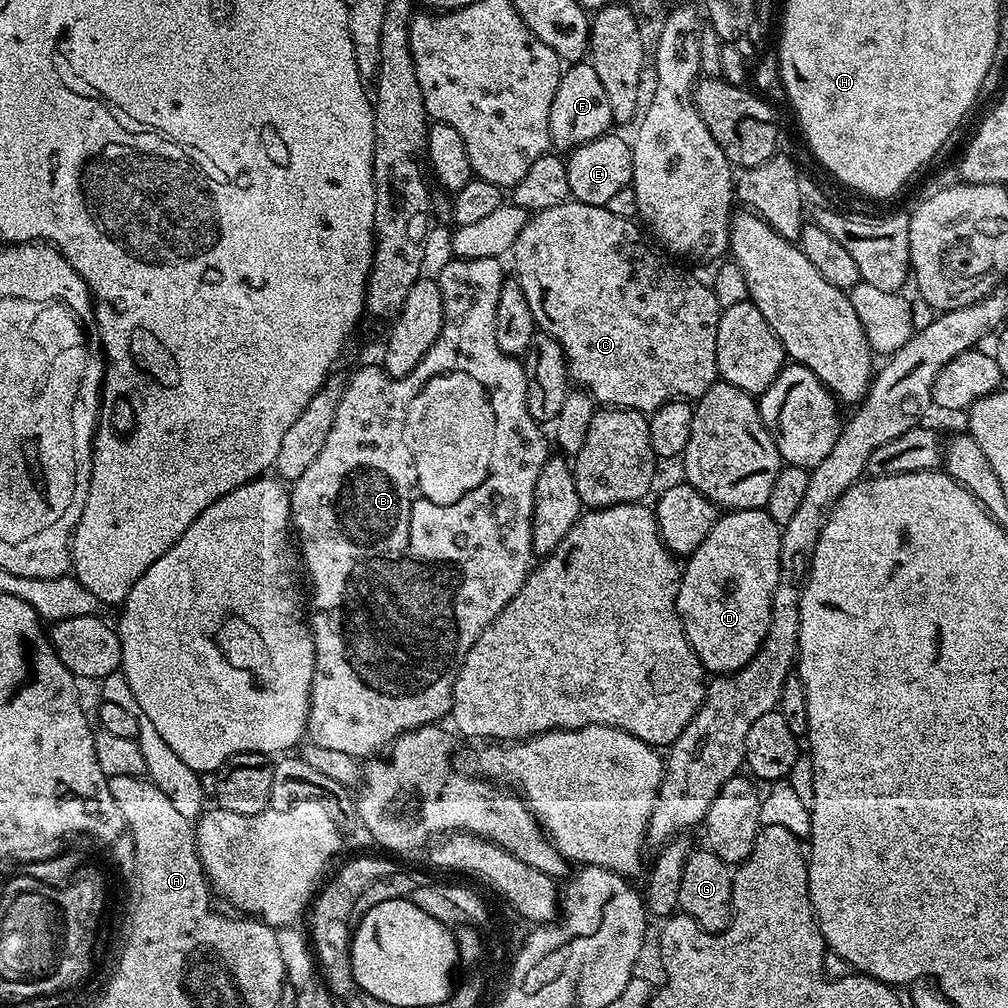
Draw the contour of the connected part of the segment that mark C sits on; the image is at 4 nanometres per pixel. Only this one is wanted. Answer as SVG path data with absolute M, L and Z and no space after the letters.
M567 199L564 203L558 206L550 206L550 210L542 210L541 212L533 212L528 217L526 226L522 226L522 234L518 234L518 238L514 242L512 251L510 253L510 261L512 260L512 268L514 271L514 279L517 280L522 286L522 294L526 294L526 302L530 306L530 314L534 314L534 322L536 323L539 331L550 334L550 338L554 338L562 346L564 357L568 359L568 375L573 385L579 386L583 391L587 392L597 405L607 406L609 408L629 408L635 412L643 412L650 414L655 408L661 408L662 405L668 403L673 398L698 398L702 394L706 394L706 390L710 390L712 384L717 383L718 373L716 370L716 351L718 350L718 322L720 321L720 313L722 311L718 298L712 293L711 287L707 283L704 284L696 276L691 276L688 272L676 272L676 268L672 264L667 264L663 260L665 257L659 251L651 252L648 249L648 244L644 241L645 233L640 233L641 225L635 219L627 220L626 218L618 218L618 214L610 214L610 210L606 206L590 206L583 204L574 199Z

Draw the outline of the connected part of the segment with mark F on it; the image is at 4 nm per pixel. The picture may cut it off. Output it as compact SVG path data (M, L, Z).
M576 62L565 67L560 74L558 94L554 94L554 102L550 106L552 148L567 154L586 142L597 140L612 127L610 101L607 100L606 90L602 90L602 81L598 74L594 74L591 63Z

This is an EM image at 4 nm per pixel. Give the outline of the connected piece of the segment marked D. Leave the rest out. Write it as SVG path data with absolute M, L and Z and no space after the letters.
M763 508L725 511L717 515L714 526L710 526L710 534L702 538L700 545L683 565L676 609L688 645L694 654L698 654L709 673L727 674L746 666L766 638L772 617L774 586L778 586L780 529L781 525L774 523Z

